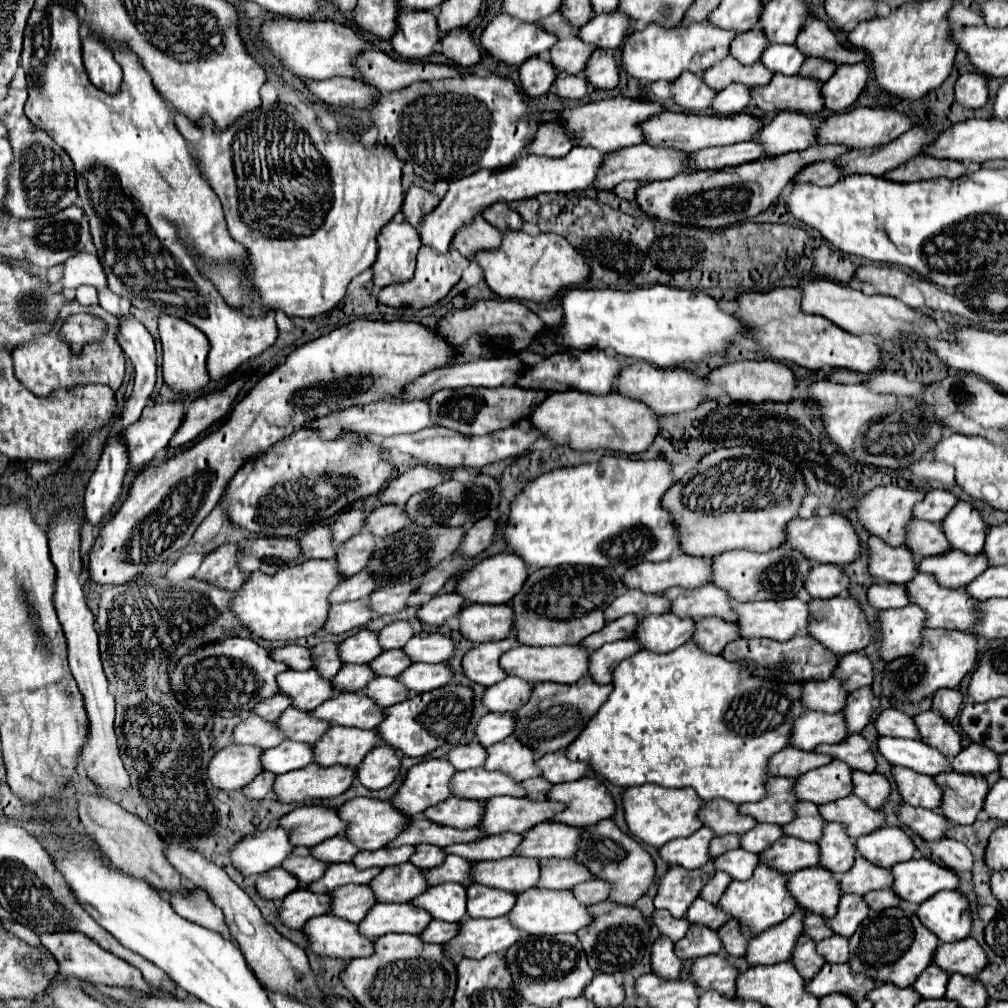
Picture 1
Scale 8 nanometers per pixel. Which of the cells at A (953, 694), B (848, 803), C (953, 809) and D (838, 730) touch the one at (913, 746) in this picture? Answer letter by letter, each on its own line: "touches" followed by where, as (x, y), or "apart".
A: apart
B: apart
C: touches (942, 772)
D: apart

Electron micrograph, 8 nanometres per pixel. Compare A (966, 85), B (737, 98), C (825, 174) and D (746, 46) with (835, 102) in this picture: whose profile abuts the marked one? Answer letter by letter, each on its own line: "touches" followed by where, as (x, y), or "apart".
A: apart
B: apart
C: apart
D: apart

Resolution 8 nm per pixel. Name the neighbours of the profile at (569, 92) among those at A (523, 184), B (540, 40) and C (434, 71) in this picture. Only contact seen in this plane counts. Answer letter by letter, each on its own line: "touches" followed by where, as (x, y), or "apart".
A: apart
B: apart
C: apart

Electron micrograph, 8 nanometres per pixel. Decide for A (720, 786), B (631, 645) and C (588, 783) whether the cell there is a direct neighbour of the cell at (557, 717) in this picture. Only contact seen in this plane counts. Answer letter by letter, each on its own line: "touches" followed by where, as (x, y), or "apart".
A: touches (593, 717)
B: touches (596, 681)
C: apart

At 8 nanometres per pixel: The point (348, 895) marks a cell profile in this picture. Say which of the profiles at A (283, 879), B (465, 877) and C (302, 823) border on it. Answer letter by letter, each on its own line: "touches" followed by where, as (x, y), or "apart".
A: apart
B: apart
C: apart

